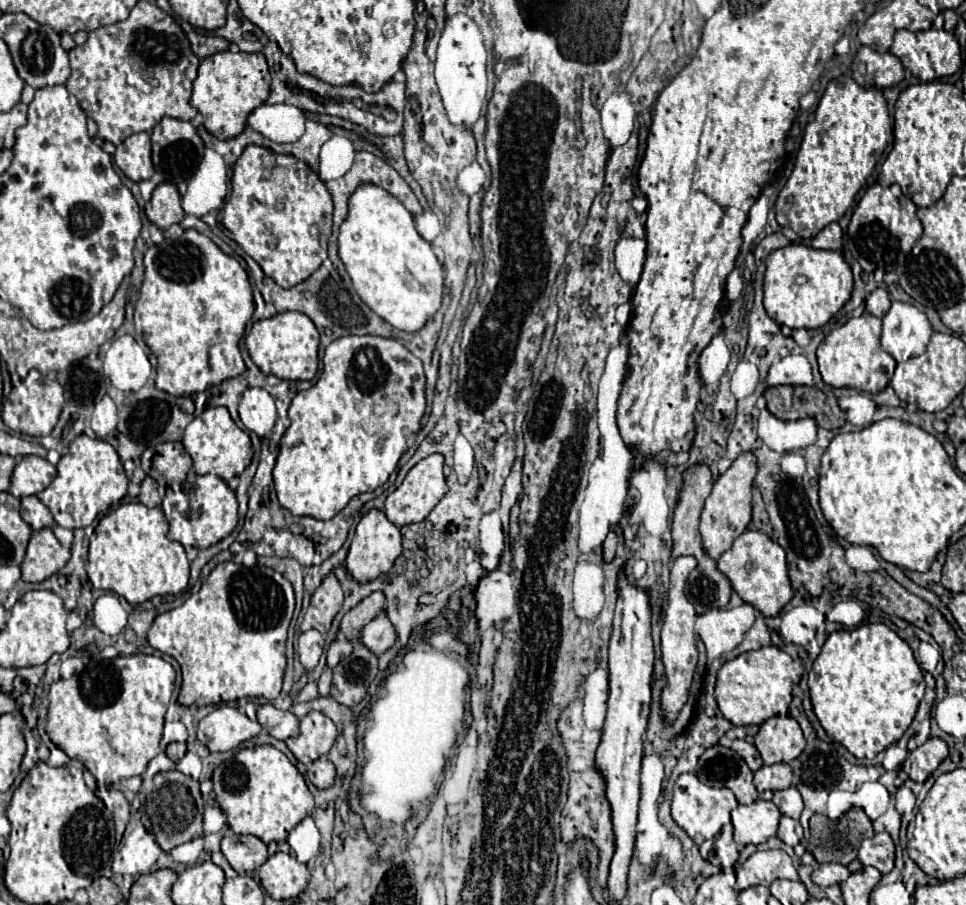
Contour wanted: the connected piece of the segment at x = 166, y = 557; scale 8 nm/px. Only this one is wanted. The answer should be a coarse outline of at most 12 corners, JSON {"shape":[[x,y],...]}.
{"shape":[[119,505],[85,571],[129,605],[189,583],[161,509]]}

